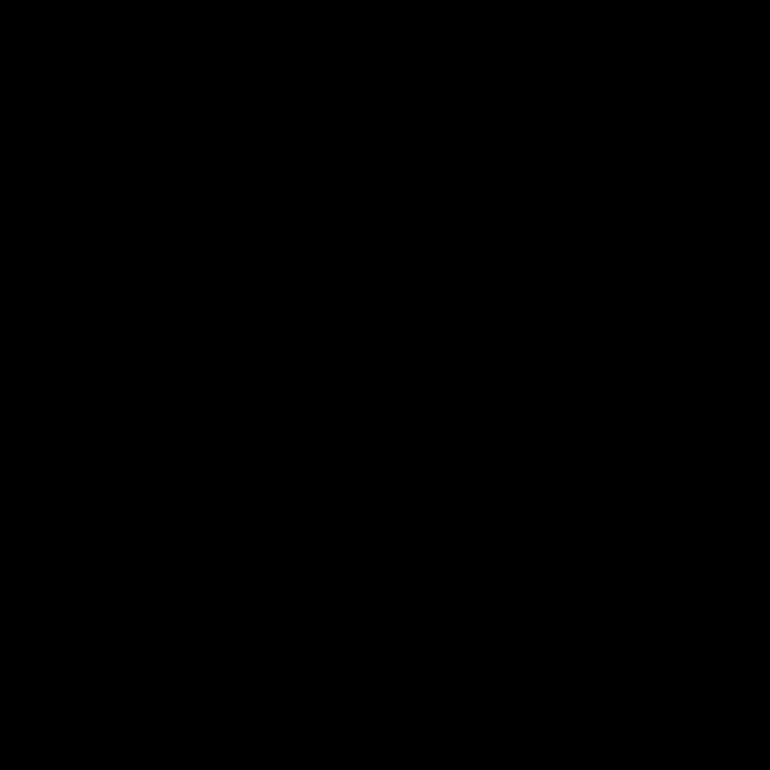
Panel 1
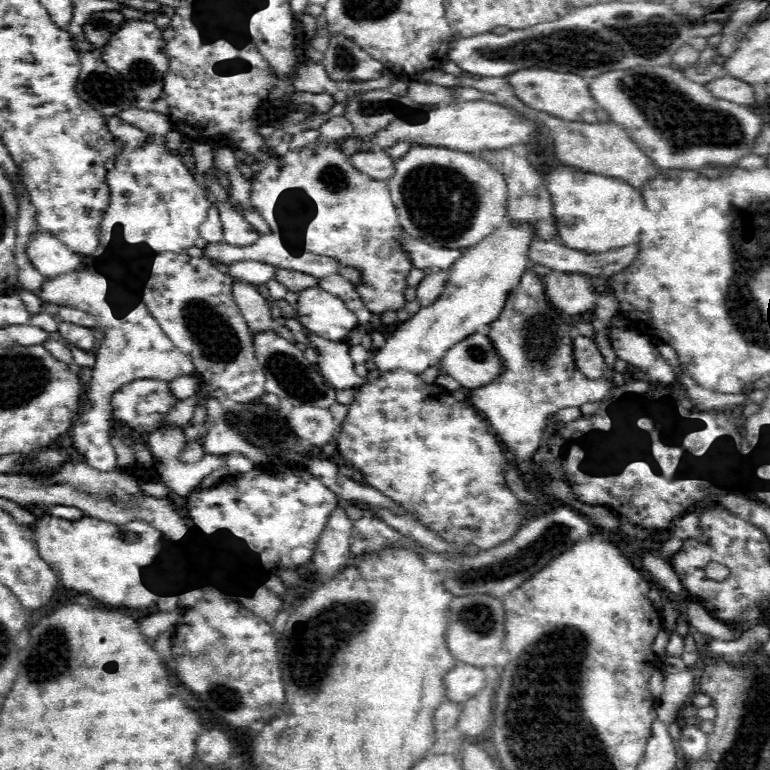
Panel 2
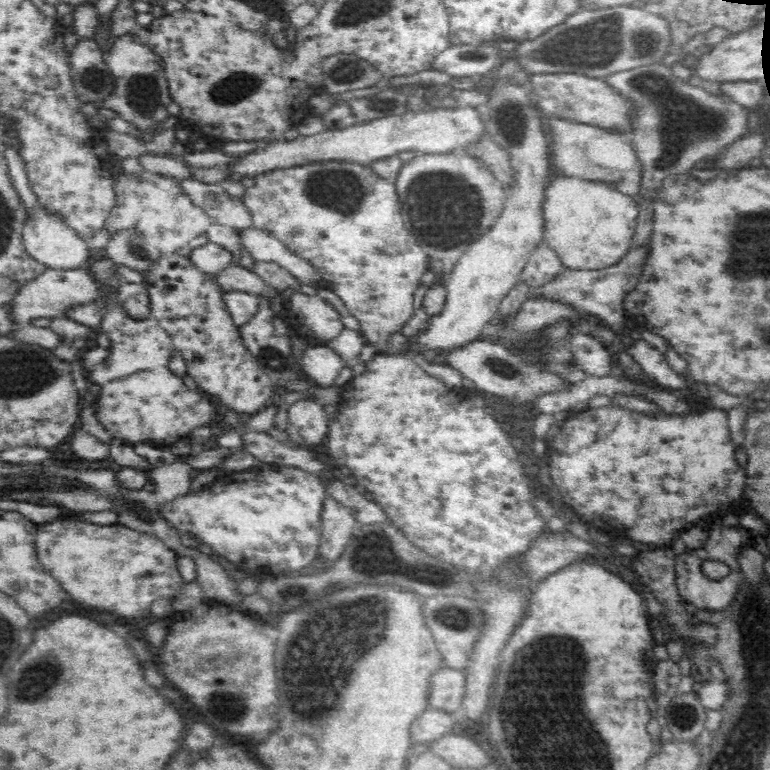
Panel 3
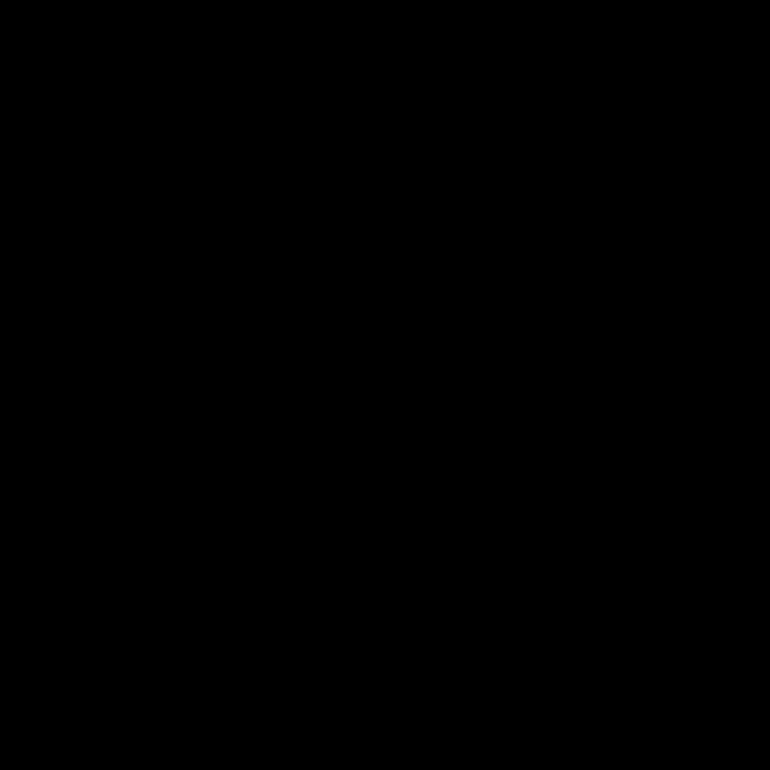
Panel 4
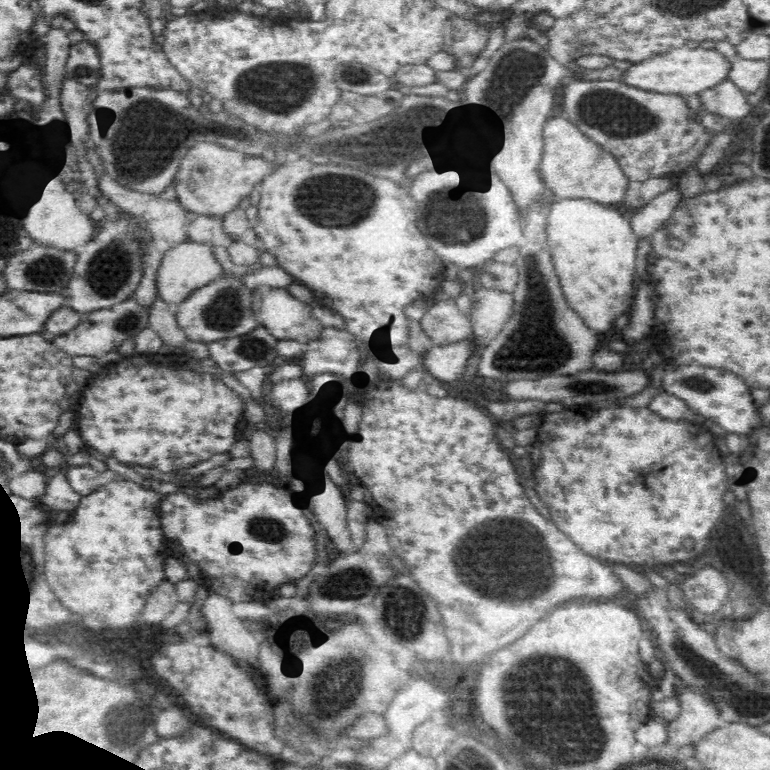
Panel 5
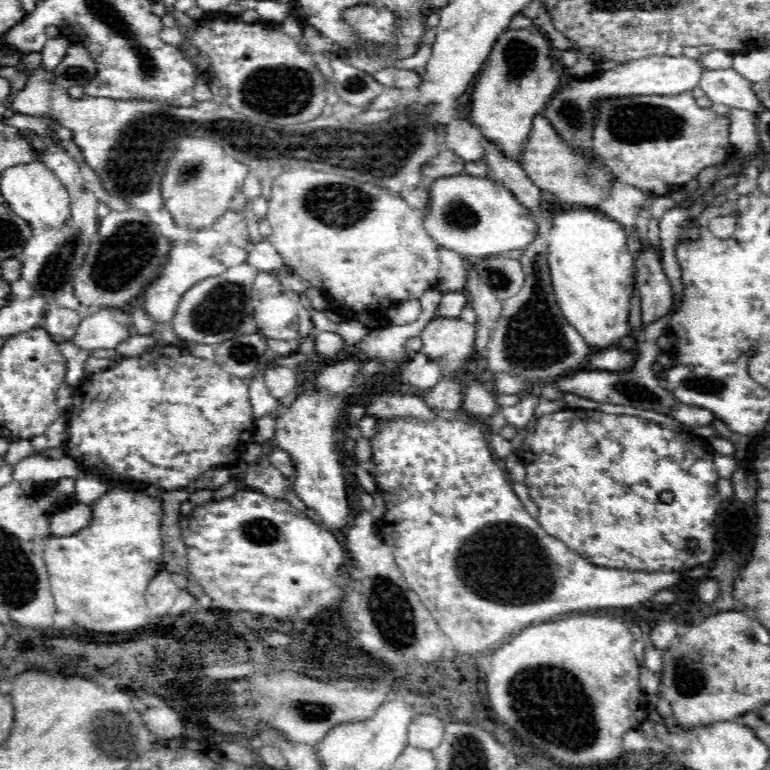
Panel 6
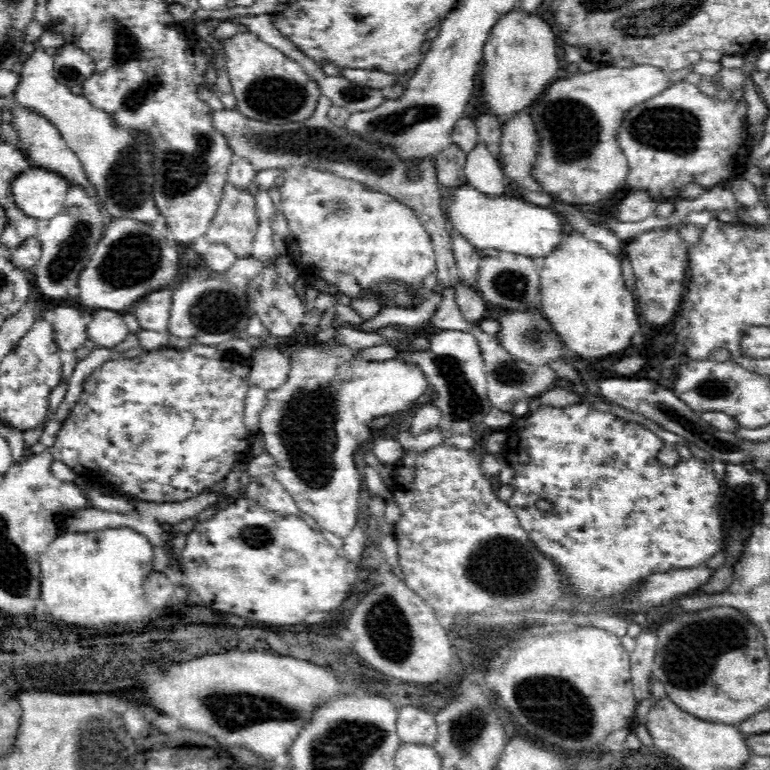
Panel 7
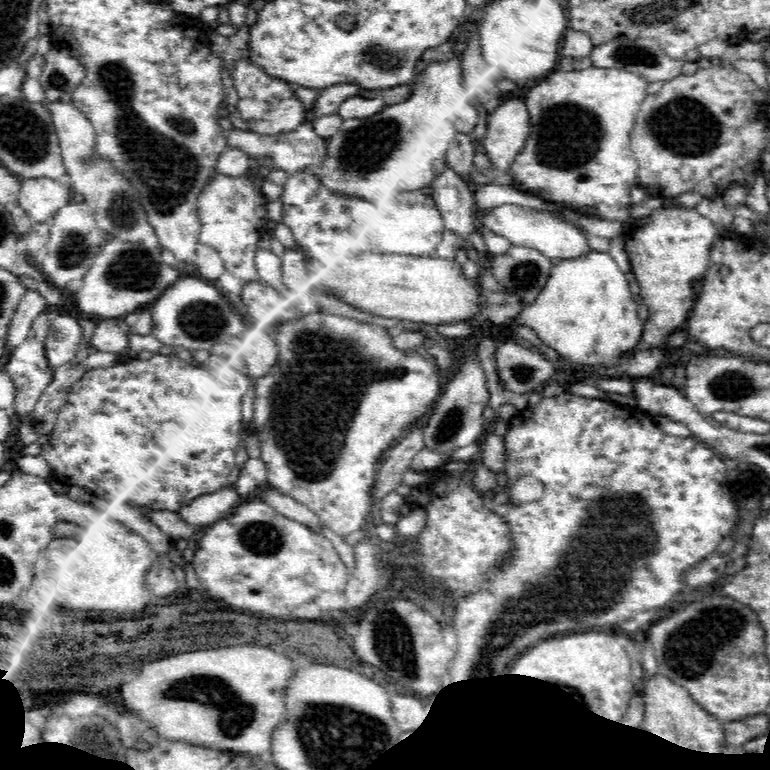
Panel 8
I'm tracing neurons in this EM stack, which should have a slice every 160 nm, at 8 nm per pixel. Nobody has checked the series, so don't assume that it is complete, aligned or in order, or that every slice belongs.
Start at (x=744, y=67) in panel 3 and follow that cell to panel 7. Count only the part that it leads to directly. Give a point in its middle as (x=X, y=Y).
(x=579, y=162)

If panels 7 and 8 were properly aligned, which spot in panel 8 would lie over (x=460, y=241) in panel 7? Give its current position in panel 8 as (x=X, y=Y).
(x=465, y=235)

